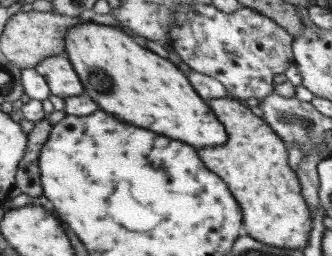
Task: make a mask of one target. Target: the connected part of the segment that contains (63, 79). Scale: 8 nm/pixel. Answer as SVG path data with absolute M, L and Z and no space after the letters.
M64 54L45 57L35 65L34 71L44 78L50 93L56 97L66 98L82 93L76 72Z

